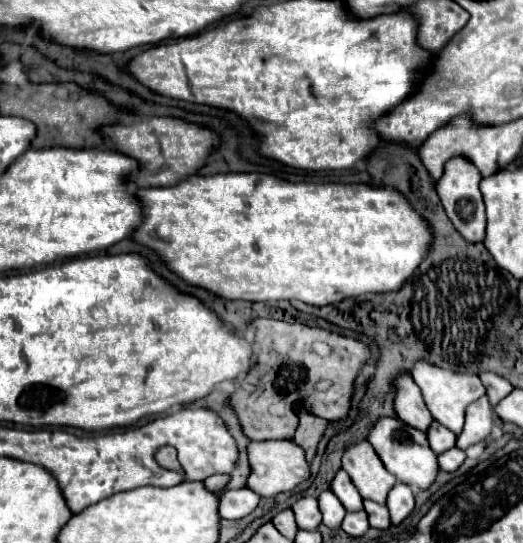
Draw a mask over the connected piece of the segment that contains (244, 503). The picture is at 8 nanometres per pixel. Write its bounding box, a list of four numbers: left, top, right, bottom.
[219,488,261,520]

